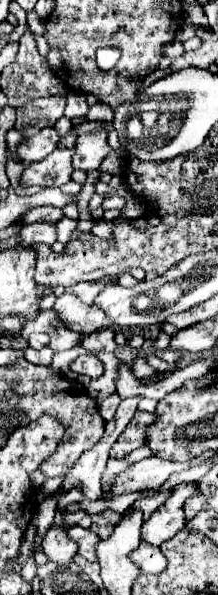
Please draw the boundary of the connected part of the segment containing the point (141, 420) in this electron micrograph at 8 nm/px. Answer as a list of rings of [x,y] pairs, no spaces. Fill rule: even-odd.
[[[135,412],[133,420],[129,422],[129,426],[123,430],[123,434],[119,436],[119,440],[117,440],[115,446],[111,448],[111,458],[121,458],[121,456],[125,456],[127,452],[143,446],[143,444],[145,444],[143,432],[145,432],[145,428],[147,428],[153,420],[155,420],[153,414]]]

